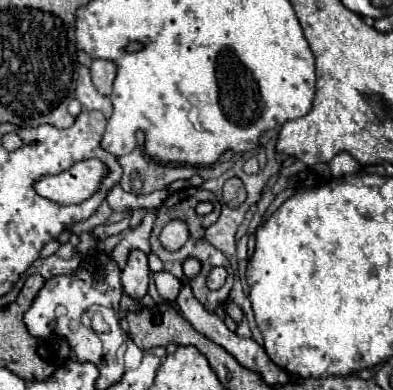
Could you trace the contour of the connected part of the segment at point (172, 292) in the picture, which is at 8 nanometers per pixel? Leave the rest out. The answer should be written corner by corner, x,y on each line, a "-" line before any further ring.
160,271
160,273
154,273
154,283
156,283
156,289
160,293
160,297
164,301
174,301
176,299
176,285
182,285
172,273
168,271

